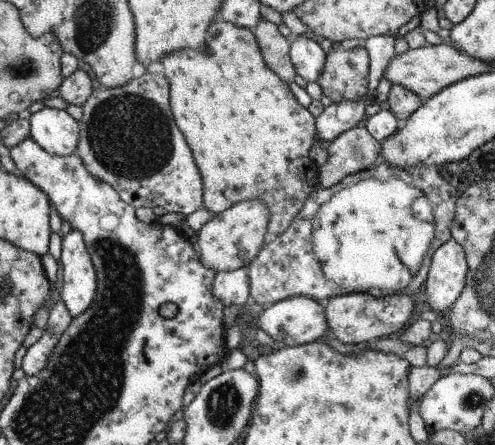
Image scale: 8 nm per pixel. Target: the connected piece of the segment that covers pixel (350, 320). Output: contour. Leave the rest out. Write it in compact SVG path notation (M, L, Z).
M404 292L382 298L375 298L370 294L348 293L330 298L324 303L328 332L334 334L340 342L349 345L370 343L377 339L388 338L391 334L397 336L414 314L413 303L409 296Z

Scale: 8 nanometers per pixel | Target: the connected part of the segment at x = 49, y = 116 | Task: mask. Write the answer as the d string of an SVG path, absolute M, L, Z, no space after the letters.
M45 107L29 119L29 137L50 155L75 154L79 140L79 122L67 110Z

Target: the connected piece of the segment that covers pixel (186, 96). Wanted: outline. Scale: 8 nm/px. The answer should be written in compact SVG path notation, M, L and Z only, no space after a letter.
M223 19L212 22L203 46L169 53L160 62L170 86L172 116L192 150L201 175L203 208L217 215L234 204L256 199L268 208L267 232L282 235L319 185L319 168L309 154L317 134L314 116L298 103L289 84L264 63L252 30Z

